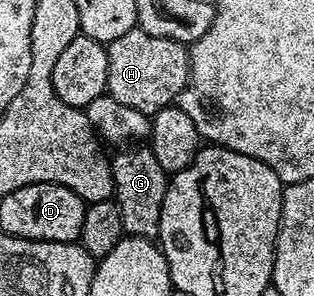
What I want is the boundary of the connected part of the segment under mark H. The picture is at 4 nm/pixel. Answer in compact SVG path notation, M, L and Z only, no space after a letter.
M135 28L128 35L120 35L120 39L106 45L108 51L108 79L106 93L116 103L124 103L124 107L136 107L136 111L153 115L169 105L175 104L186 81L190 78L190 54L187 46L176 39L162 39L160 35L148 35L148 31Z

